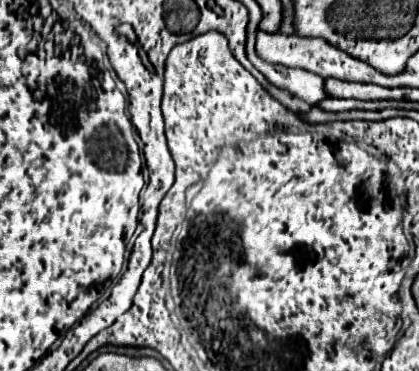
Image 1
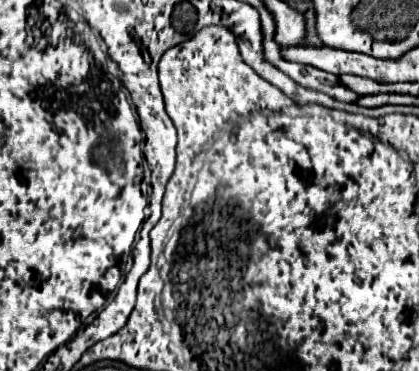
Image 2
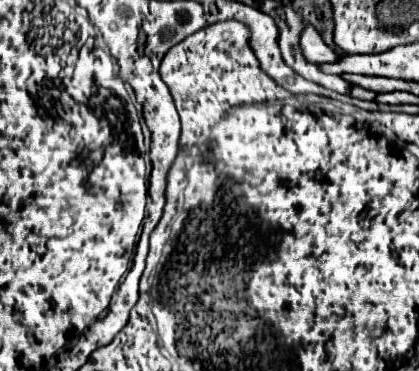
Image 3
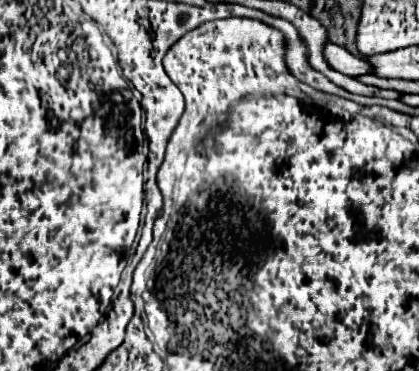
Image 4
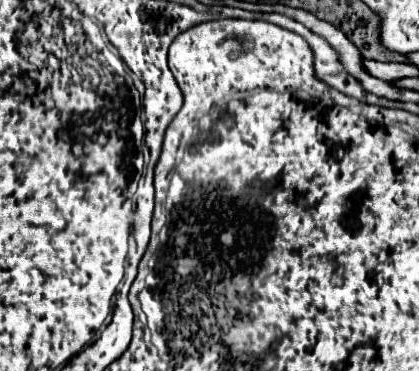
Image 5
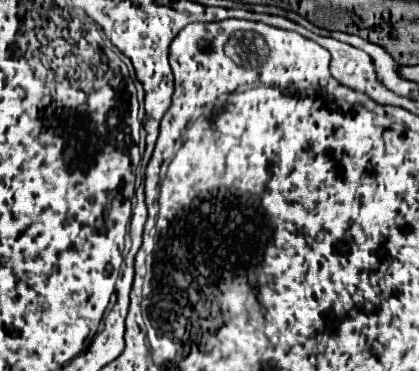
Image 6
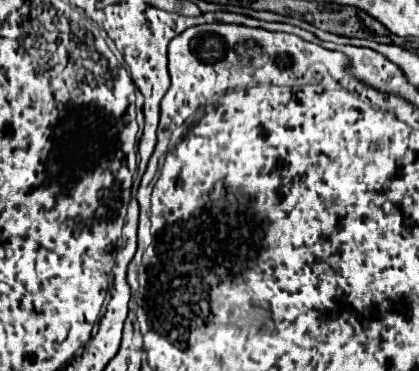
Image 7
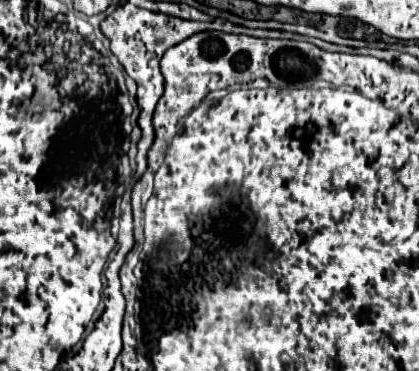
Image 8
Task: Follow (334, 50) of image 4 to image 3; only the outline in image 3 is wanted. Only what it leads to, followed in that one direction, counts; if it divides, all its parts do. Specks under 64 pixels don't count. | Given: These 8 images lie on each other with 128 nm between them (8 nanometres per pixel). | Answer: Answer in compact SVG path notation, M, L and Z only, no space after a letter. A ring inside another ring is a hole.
M304 24L302 34L300 34L300 50L304 58L312 64L322 64L322 62L334 62L338 56L334 54L332 48L328 48L316 28L312 24Z

